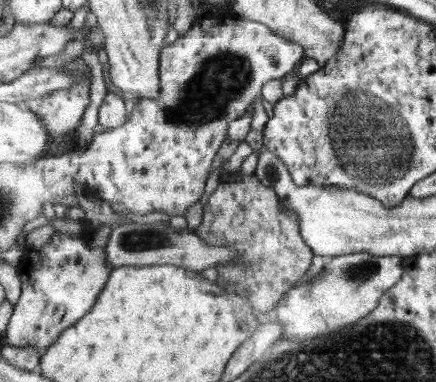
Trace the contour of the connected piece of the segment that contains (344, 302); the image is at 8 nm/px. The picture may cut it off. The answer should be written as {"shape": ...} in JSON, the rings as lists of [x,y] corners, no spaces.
{"shape":[[[366,252],[326,259],[317,275],[292,287],[277,307],[267,312],[271,321],[283,326],[280,341],[318,339],[354,325],[368,315],[382,294],[401,278],[403,264],[403,258],[398,255],[374,256]]]}

